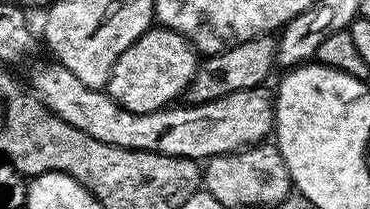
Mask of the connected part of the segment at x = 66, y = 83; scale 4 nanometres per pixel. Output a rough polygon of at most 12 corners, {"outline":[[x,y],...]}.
{"outline":[[56,60],[28,88],[111,147],[201,163],[262,144],[274,94],[231,91],[150,113],[119,107]]}

